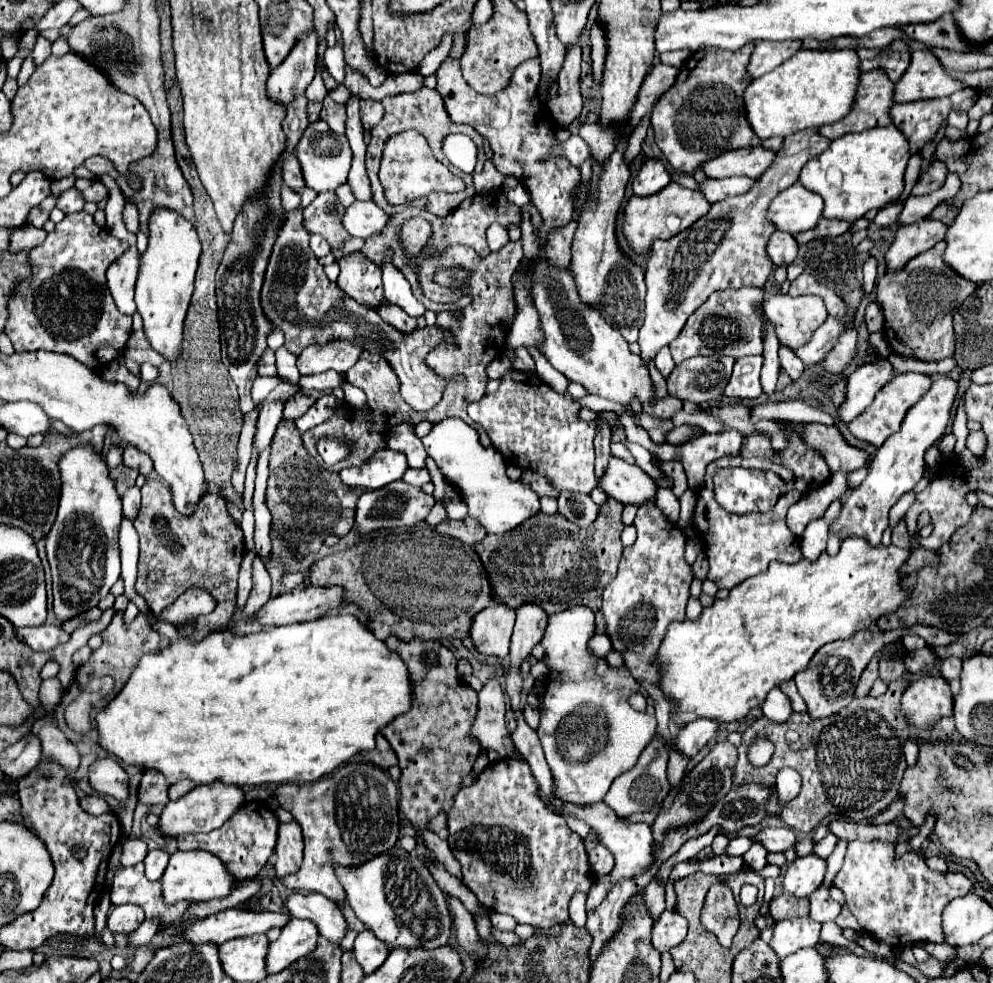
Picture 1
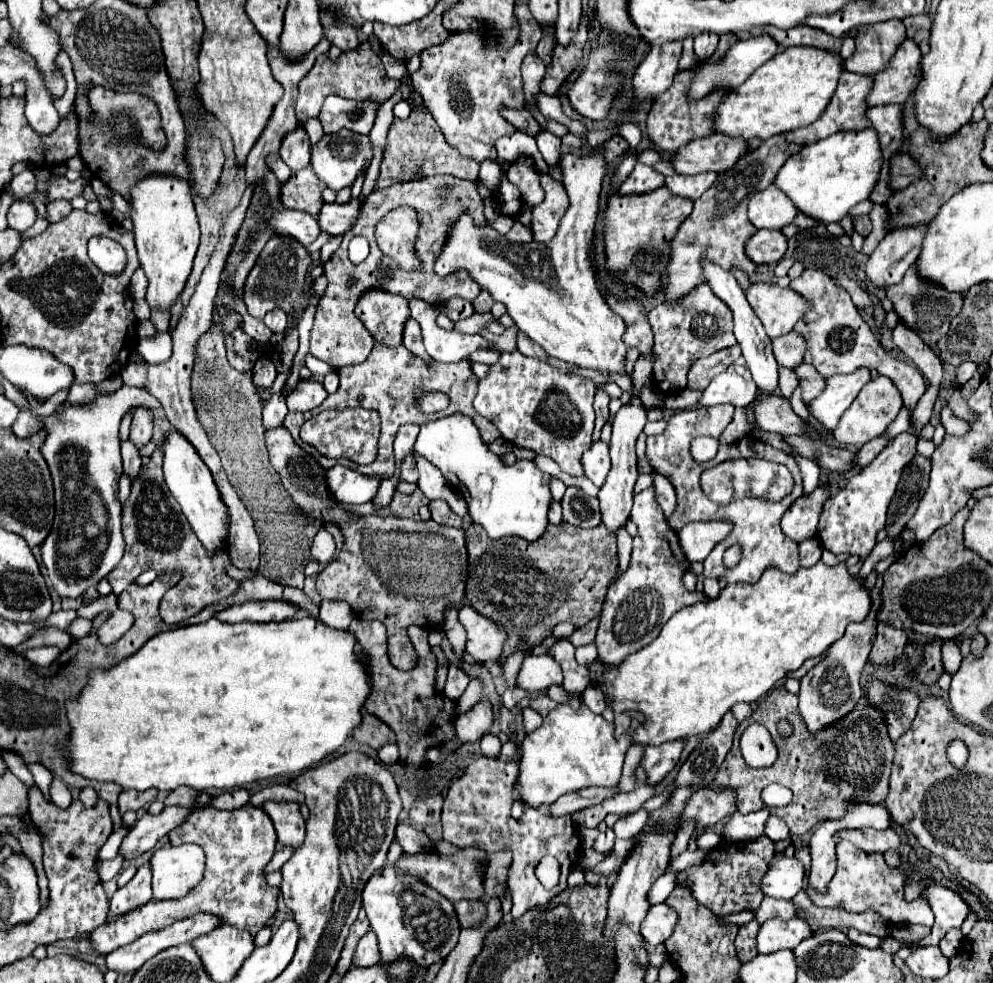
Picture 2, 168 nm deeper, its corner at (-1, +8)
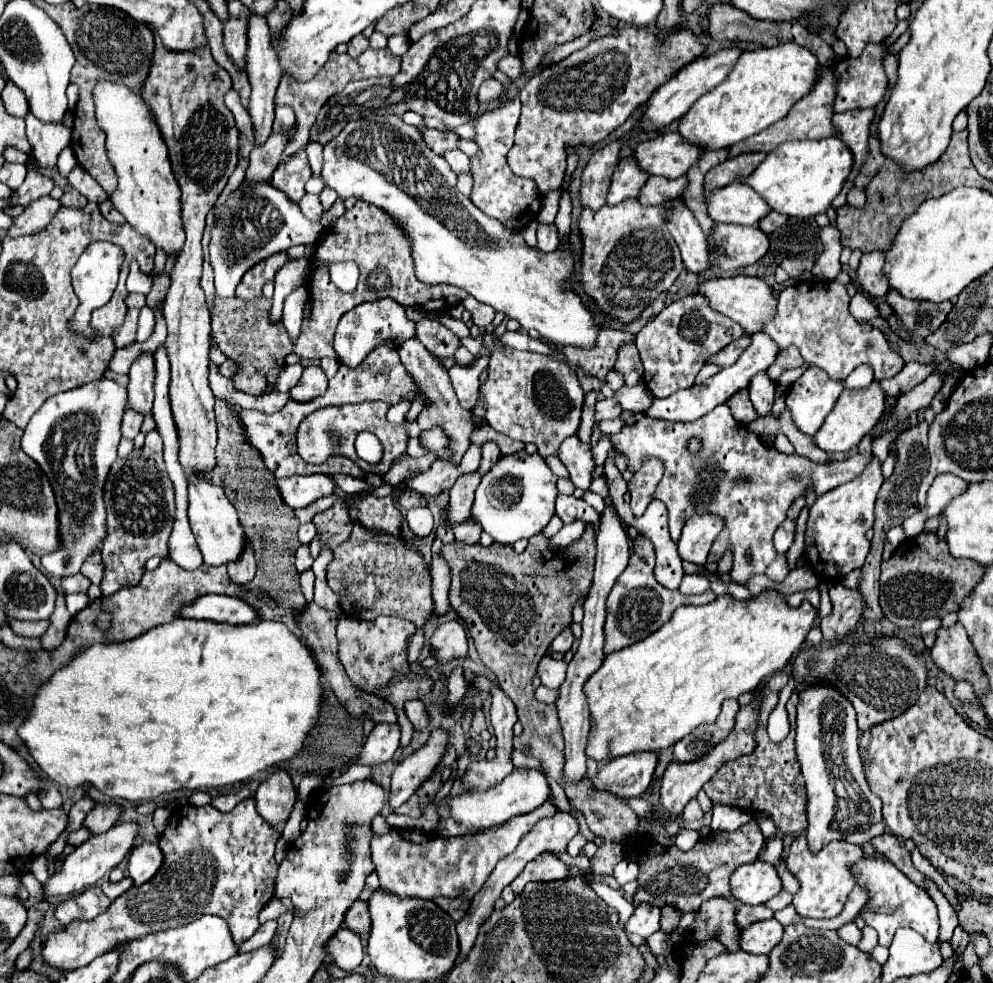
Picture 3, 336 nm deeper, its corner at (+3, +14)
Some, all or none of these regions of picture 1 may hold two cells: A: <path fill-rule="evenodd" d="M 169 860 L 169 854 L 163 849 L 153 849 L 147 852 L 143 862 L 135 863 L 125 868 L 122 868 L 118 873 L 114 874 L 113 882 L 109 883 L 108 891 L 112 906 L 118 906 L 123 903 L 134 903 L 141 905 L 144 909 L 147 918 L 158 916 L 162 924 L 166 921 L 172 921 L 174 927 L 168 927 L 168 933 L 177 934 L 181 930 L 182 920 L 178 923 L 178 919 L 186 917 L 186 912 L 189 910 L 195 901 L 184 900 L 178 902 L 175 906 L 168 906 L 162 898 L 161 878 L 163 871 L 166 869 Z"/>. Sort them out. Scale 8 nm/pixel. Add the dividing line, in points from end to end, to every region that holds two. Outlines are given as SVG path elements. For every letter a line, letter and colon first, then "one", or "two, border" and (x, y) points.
A: two, border (143, 862), (144, 869), (142, 873), (151, 881), (160, 880)

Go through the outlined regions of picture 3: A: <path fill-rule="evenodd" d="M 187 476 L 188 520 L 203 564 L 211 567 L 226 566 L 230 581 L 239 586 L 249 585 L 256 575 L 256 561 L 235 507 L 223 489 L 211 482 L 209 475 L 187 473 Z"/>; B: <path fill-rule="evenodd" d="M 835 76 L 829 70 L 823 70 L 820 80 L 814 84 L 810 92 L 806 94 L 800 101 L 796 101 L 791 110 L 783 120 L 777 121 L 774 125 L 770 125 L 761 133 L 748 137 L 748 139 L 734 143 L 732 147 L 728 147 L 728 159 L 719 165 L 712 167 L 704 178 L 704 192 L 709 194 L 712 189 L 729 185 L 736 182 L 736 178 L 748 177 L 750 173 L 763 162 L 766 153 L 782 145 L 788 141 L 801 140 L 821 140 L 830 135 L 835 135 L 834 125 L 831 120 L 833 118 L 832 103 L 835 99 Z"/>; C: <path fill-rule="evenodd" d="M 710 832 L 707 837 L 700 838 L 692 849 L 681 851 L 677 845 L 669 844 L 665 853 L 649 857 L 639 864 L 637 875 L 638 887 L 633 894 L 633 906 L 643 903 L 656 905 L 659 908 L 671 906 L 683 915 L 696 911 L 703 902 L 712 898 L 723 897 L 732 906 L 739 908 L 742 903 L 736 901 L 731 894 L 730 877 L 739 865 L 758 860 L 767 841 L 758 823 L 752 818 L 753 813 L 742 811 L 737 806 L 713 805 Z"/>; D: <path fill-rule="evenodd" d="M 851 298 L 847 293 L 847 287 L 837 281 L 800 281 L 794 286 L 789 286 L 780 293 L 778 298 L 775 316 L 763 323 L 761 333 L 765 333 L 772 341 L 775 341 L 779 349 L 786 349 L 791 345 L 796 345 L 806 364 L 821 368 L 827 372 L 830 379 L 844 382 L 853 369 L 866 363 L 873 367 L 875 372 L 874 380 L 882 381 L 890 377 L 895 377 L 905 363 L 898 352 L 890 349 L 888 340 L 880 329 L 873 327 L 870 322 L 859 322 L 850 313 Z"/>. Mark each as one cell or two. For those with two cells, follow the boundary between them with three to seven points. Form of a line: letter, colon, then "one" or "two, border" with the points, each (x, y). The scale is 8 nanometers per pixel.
A: two, border (247, 543), (238, 559), (225, 565)
B: two, border (765, 153), (762, 151), (750, 151), (728, 158)
C: two, border (751, 817), (732, 831), (712, 832)
D: one

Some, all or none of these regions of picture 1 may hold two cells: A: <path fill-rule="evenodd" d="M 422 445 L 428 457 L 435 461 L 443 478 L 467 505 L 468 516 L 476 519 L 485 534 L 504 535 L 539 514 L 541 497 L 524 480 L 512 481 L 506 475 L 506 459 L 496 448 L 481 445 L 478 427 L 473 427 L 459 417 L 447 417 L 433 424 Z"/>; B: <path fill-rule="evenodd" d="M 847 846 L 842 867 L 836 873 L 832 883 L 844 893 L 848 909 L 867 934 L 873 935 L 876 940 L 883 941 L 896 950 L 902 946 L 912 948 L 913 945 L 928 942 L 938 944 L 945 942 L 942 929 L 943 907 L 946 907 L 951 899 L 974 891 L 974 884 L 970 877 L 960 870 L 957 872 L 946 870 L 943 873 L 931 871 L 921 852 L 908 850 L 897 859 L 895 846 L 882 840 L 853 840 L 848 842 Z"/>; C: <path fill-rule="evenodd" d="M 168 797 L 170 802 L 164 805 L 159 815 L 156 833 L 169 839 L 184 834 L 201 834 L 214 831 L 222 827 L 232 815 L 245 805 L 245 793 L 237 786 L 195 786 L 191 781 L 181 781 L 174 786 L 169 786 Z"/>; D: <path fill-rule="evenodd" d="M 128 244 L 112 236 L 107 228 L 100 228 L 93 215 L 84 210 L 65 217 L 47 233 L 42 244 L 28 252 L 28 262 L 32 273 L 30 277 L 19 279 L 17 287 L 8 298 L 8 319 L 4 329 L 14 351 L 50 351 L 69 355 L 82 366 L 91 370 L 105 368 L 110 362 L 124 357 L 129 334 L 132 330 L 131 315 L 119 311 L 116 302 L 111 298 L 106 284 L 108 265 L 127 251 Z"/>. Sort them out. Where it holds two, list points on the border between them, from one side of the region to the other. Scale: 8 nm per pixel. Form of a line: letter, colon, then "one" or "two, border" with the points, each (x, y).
A: one
B: one
C: two, border (195, 788), (182, 796), (170, 802)
D: one

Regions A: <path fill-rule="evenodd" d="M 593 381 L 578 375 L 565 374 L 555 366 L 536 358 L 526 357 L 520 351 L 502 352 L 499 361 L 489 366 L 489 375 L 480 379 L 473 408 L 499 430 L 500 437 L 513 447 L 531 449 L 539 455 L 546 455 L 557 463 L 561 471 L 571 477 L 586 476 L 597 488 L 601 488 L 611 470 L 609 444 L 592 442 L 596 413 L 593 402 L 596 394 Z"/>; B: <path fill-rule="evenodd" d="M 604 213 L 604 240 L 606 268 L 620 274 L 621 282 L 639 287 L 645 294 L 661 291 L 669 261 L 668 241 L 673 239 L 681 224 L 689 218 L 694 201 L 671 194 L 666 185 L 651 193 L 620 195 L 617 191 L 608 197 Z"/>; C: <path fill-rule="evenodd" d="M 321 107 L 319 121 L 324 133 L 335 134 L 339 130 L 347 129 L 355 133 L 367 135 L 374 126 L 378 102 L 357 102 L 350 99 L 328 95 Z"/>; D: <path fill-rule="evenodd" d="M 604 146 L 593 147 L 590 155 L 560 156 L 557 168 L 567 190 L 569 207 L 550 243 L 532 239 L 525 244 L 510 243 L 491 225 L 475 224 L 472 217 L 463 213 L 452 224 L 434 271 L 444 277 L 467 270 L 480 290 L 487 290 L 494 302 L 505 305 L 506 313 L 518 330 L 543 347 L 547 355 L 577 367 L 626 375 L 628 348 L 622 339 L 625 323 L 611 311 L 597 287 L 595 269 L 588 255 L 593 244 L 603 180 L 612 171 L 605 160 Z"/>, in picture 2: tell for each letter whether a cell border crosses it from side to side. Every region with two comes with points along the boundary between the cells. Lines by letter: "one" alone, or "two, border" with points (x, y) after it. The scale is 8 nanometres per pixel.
A: two, border (592, 442), (579, 460), (582, 464), (584, 475)
B: one
C: one
D: one

